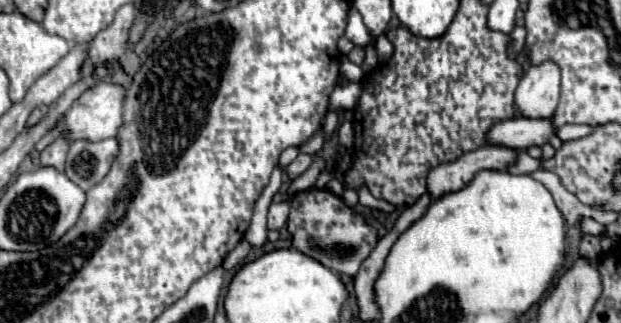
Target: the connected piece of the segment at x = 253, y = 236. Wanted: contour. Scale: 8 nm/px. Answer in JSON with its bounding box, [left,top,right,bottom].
[245,166,281,248]

